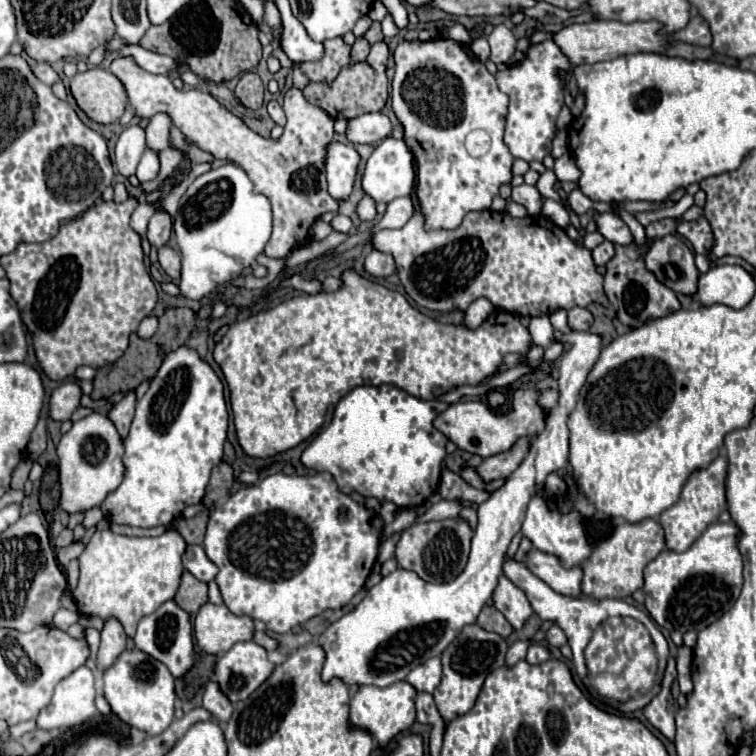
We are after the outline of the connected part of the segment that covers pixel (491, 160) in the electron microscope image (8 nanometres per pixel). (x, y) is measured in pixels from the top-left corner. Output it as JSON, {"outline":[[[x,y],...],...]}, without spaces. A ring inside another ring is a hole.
{"outline":[[[402,40],[394,52],[396,74],[392,80],[392,108],[398,120],[404,124],[404,142],[412,150],[418,164],[418,188],[420,210],[426,216],[426,228],[454,230],[472,210],[488,210],[492,198],[498,194],[502,184],[512,180],[512,162],[508,146],[504,144],[504,124],[508,114],[508,96],[498,90],[496,78],[486,66],[468,56],[468,52],[452,40],[428,40],[428,42],[406,42]],[[472,130],[486,130],[490,134],[490,150],[474,158],[466,152],[464,138]]]}

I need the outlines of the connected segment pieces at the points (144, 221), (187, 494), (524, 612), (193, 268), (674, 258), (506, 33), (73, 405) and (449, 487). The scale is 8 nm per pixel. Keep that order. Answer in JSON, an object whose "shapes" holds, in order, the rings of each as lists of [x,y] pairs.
{"shapes":[[[[138,204],[134,214],[132,214],[132,220],[130,220],[130,226],[140,234],[142,249],[146,256],[151,250],[146,237],[146,226],[148,226],[148,220],[150,220],[152,214],[154,214],[154,206],[152,204]]],[[[186,344],[174,352],[168,352],[156,376],[150,380],[150,388],[136,404],[136,416],[124,440],[126,476],[122,484],[114,492],[110,492],[100,504],[104,518],[112,524],[128,524],[138,528],[170,524],[170,520],[180,516],[180,512],[186,506],[198,504],[202,500],[210,478],[210,470],[222,462],[226,432],[228,408],[224,400],[224,386],[216,376],[214,368],[208,362],[204,362],[194,348]]],[[[500,576],[498,588],[494,590],[492,598],[494,598],[494,606],[506,616],[506,620],[514,626],[514,630],[520,630],[528,622],[532,614],[532,606],[526,594],[506,576]]],[[[228,162],[220,168],[214,168],[198,176],[188,186],[188,190],[180,198],[180,206],[174,216],[174,232],[182,254],[180,292],[184,298],[200,300],[212,294],[218,286],[230,284],[236,276],[242,274],[244,268],[256,262],[256,256],[264,252],[264,246],[270,240],[270,232],[272,232],[272,204],[268,196],[254,192],[252,180],[240,166]]],[[[676,234],[658,238],[646,254],[646,268],[676,294],[694,296],[700,272],[694,264],[690,244]]],[[[498,24],[490,36],[488,36],[488,42],[490,42],[490,48],[492,48],[492,56],[490,60],[494,64],[502,64],[502,62],[508,62],[514,52],[516,52],[516,38],[512,34],[512,30],[506,26],[506,24]]],[[[68,380],[60,384],[50,398],[50,418],[64,422],[70,418],[70,414],[80,406],[82,390],[74,380]]],[[[446,470],[446,472],[442,472],[438,494],[444,500],[466,500],[466,502],[480,504],[480,502],[488,500],[492,492],[488,492],[488,490],[476,490],[476,488],[468,486],[466,480],[462,480],[460,474]]]]}

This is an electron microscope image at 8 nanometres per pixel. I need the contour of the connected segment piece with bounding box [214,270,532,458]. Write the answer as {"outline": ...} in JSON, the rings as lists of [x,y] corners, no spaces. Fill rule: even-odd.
{"outline":[[[344,270],[340,280],[342,286],[336,292],[290,298],[266,312],[238,320],[216,344],[214,360],[226,376],[236,436],[248,456],[270,458],[308,440],[330,422],[334,404],[356,386],[394,384],[412,396],[434,400],[452,388],[478,384],[496,372],[508,350],[508,342],[532,342],[528,328],[516,314],[494,310],[488,318],[510,318],[510,322],[496,324],[486,320],[474,330],[464,324],[440,324],[416,310],[400,292],[370,282],[354,270]]]}

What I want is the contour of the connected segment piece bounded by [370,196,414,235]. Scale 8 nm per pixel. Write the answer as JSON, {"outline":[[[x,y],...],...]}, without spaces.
{"outline":[[[410,196],[392,200],[386,208],[386,214],[380,222],[371,229],[371,234],[376,234],[377,231],[384,228],[402,228],[410,216],[414,214],[414,202],[410,200]]]}

